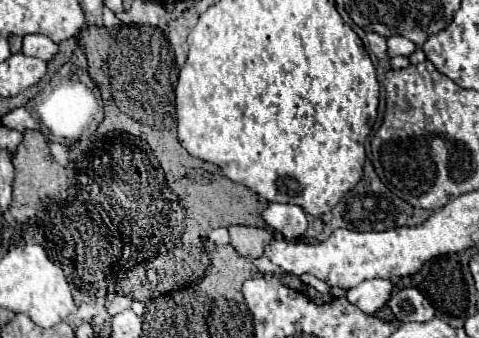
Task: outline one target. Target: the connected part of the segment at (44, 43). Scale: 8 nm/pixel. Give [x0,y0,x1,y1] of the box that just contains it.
[23,34,57,60]

